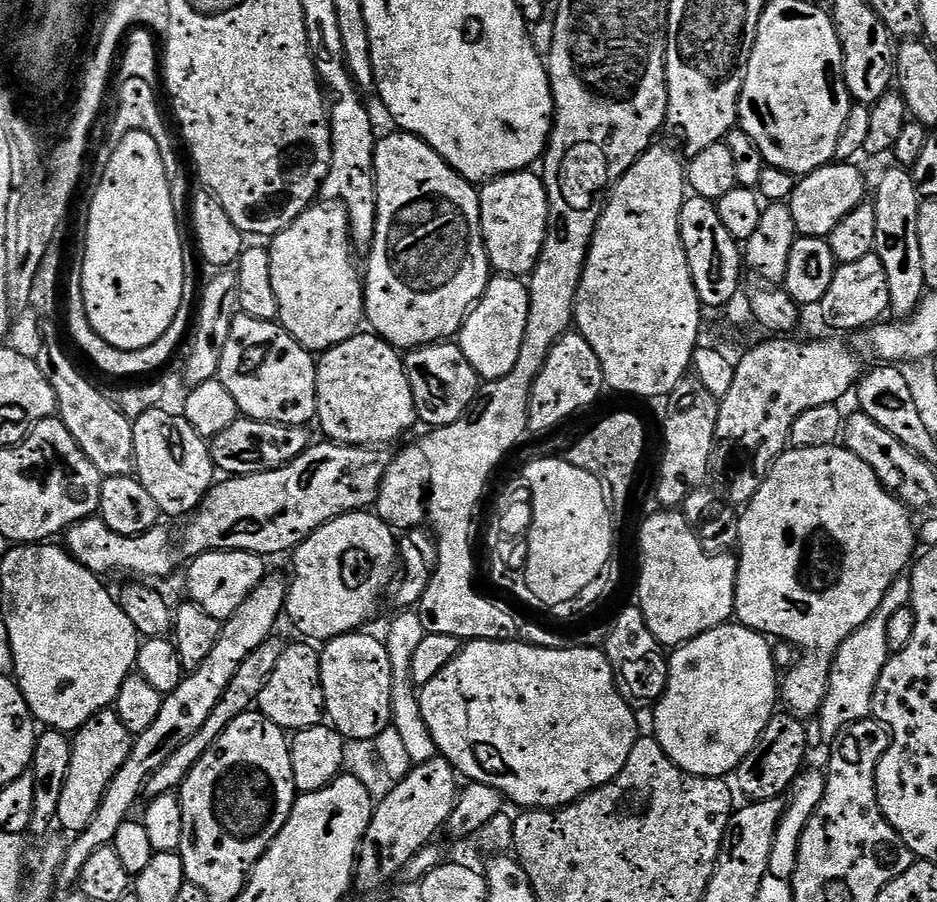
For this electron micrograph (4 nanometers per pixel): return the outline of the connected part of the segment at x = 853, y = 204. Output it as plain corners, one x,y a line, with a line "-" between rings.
829,162
818,170
799,177
795,190
792,191
790,207
794,226
802,236
826,238
853,210
865,203
864,176
852,162

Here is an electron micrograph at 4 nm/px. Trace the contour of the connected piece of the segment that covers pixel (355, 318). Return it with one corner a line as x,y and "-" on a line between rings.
316,202
286,230
271,237
270,282
274,282
274,298
278,298
279,323
302,347
313,354
323,354
329,348
346,342
361,331
365,323
364,282
352,265
354,249
348,234
348,215
339,202

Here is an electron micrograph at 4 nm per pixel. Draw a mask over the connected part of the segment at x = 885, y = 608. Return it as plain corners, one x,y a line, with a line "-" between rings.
911,575
897,576
882,598
878,610
861,627
842,642
832,659
828,675
827,692
823,706
818,713
820,736
826,744
832,743
837,734
854,722
867,719
871,715
873,692
881,672
889,660
891,652
886,646
886,627
890,616
897,610
908,608
911,603

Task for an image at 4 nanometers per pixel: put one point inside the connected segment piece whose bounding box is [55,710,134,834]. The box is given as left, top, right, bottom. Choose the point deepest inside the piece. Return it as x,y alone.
99,747

